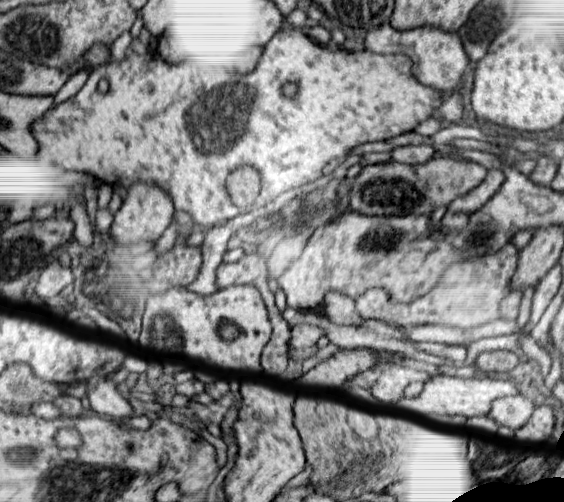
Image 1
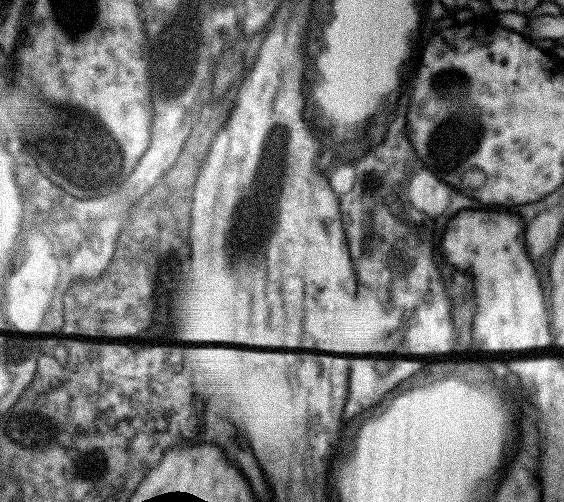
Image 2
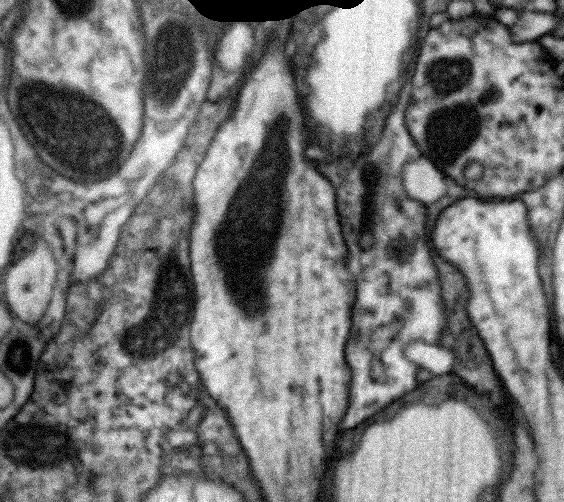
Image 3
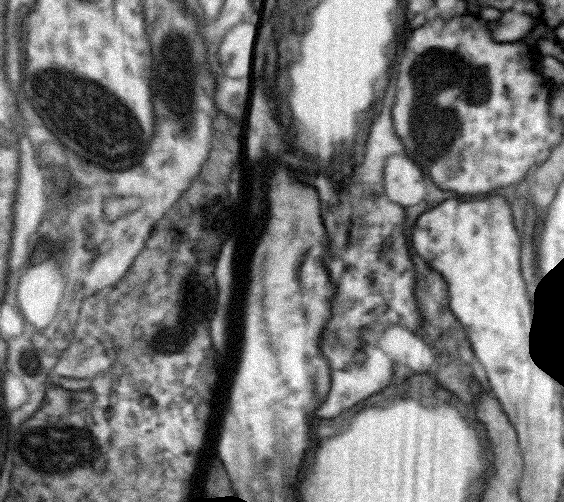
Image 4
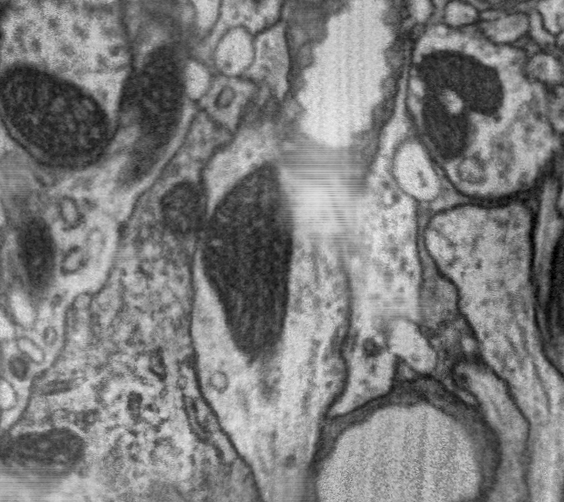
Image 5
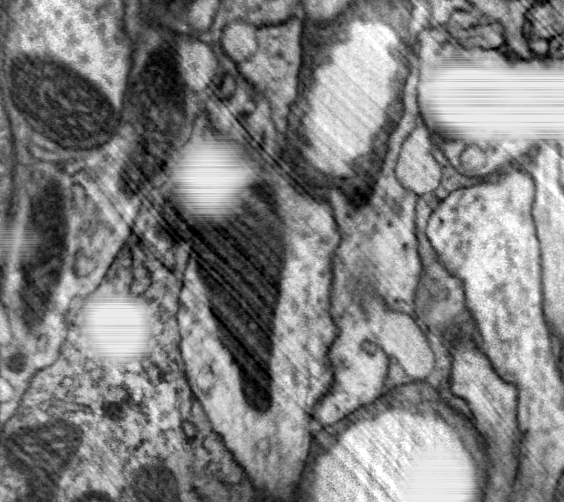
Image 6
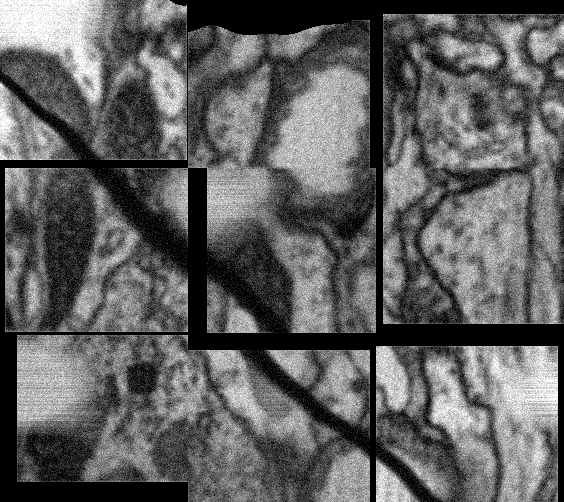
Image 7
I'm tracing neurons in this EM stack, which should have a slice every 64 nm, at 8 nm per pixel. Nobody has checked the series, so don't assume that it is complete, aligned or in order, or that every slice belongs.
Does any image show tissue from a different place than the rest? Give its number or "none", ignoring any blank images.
1

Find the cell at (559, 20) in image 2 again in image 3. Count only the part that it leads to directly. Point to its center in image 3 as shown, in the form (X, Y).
(531, 27)

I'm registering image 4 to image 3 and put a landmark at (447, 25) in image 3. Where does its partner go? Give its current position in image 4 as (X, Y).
(435, 22)

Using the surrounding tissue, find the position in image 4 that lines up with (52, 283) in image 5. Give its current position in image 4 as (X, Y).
(73, 276)

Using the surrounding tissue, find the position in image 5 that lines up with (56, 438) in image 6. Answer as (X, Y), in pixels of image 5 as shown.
(56, 452)

